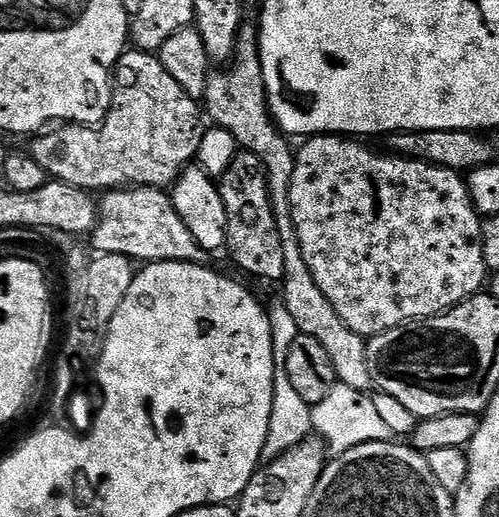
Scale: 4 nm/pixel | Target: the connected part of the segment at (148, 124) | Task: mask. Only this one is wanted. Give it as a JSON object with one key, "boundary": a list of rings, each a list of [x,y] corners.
{"boundary":[[[135,48],[123,53],[115,65],[112,92],[115,93],[116,99],[120,99],[120,121],[103,121],[97,128],[73,123],[51,128],[31,140],[35,141],[31,143],[30,149],[28,148],[29,156],[34,157],[40,167],[44,167],[47,178],[63,181],[77,189],[109,191],[143,185],[165,190],[173,186],[174,180],[181,175],[182,170],[198,155],[200,139],[204,132],[204,117],[200,112],[199,102],[193,101],[181,89],[180,83],[176,83],[176,79],[172,79],[172,75],[164,71],[164,63],[160,63],[158,56],[143,53]]]}

